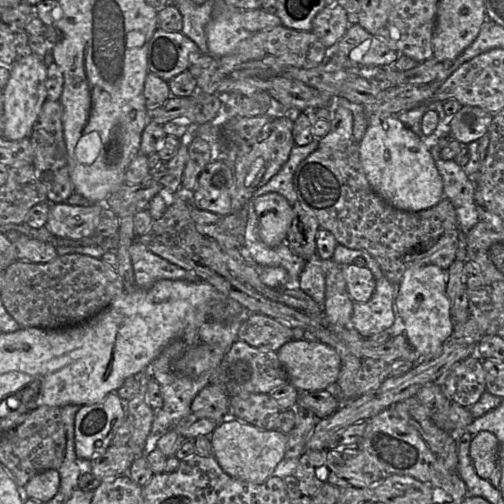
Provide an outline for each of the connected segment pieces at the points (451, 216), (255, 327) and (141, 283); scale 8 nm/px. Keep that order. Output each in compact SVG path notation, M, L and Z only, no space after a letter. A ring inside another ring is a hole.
M354 140L332 148L318 148L302 161L294 174L294 189L299 203L318 220L320 228L330 231L336 241L350 249L367 251L378 262L386 278L399 285L406 270L415 266L436 265L447 271L456 260L459 222L456 209L443 198L435 206L418 212L398 210L371 188L360 160L359 145Z
M252 313L241 324L238 339L250 346L277 352L284 344L294 339L293 329L270 316Z
M134 241L129 248L133 265L136 286L149 289L159 280L199 281L199 277L192 271L185 270L166 259L152 253L143 244Z

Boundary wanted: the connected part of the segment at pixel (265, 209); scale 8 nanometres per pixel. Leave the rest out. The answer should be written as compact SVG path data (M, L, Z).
M270 192L254 200L258 218L258 233L264 244L274 248L287 241L293 220L293 206L287 199Z

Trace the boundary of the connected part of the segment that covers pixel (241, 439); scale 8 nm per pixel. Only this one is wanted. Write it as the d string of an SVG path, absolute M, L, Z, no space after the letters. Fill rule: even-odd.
M228 417L212 432L210 441L214 458L225 473L237 480L261 484L273 476L276 467L283 460L288 435L279 430L262 430L235 417Z

